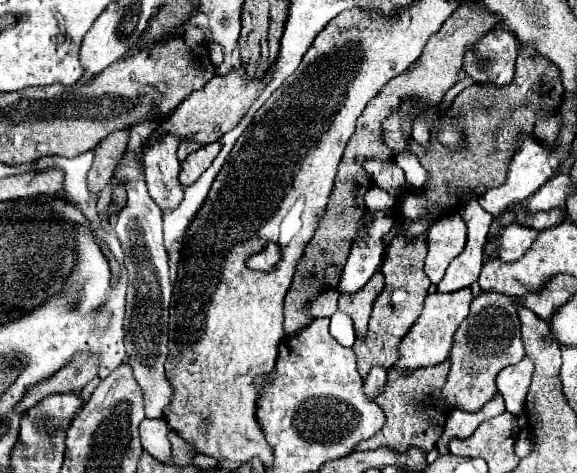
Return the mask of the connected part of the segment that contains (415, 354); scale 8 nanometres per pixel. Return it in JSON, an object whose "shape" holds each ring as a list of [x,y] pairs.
{"shape":[[[461,288],[461,290],[449,292],[449,294],[439,294],[439,292],[429,294],[421,316],[417,318],[417,322],[413,324],[409,334],[401,340],[401,346],[399,346],[401,356],[395,364],[395,368],[417,370],[417,368],[435,366],[435,364],[445,362],[449,358],[449,350],[453,346],[453,336],[455,336],[457,326],[469,316],[471,300],[473,300],[473,294],[469,288]]]}

